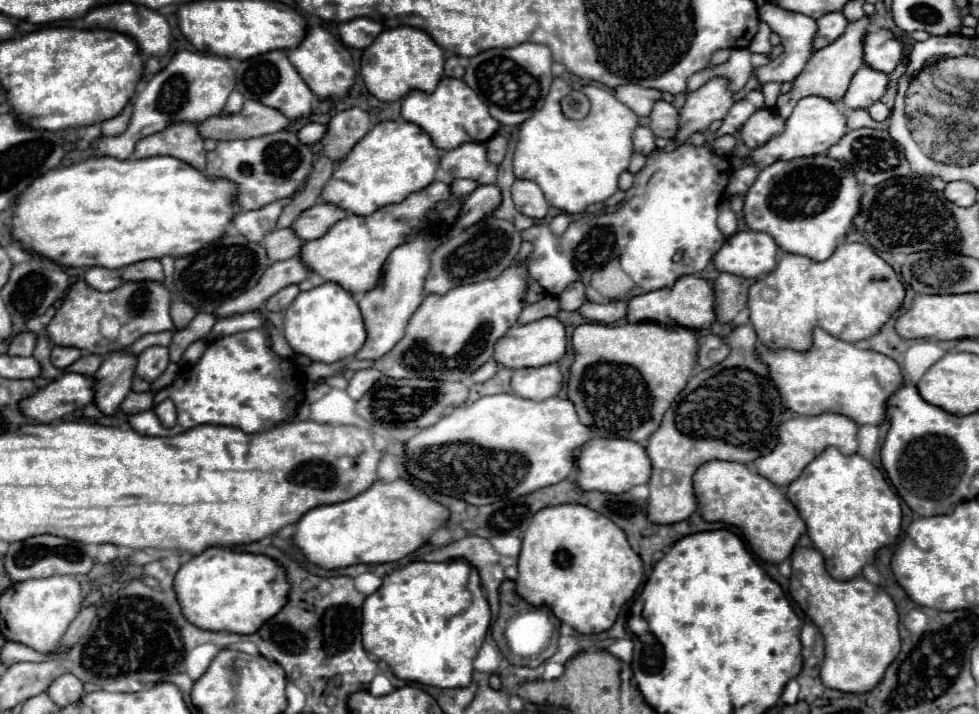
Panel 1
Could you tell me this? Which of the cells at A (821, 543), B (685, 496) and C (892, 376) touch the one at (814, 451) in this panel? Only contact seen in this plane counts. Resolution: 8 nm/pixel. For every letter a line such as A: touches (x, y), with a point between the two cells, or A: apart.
A: touches (818, 456)
B: touches (773, 448)
C: touches (829, 412)

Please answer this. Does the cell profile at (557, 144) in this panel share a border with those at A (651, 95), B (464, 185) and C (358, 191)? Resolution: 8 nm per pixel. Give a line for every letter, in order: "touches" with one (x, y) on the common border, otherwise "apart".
A: touches (625, 104)
B: apart
C: apart

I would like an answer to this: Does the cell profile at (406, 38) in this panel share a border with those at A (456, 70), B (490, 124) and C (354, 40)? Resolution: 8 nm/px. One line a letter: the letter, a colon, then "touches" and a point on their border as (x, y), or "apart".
A: touches (443, 65)
B: touches (422, 90)
C: touches (374, 40)

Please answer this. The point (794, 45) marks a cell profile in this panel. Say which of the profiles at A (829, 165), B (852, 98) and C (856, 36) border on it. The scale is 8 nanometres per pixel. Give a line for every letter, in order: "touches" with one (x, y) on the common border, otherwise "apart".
A: apart
B: apart
C: touches (803, 68)

